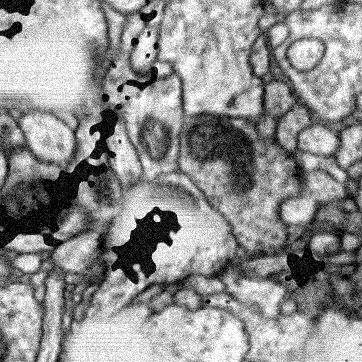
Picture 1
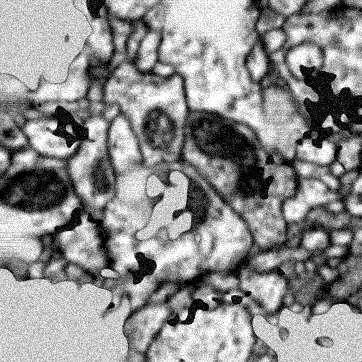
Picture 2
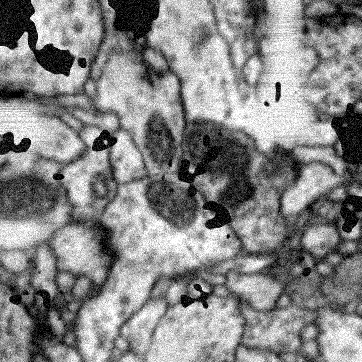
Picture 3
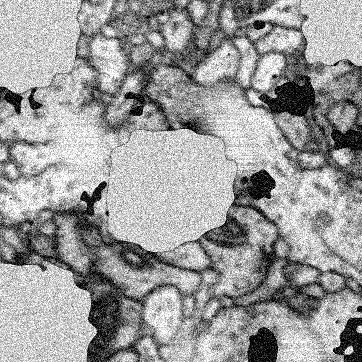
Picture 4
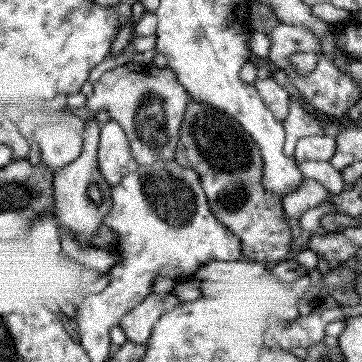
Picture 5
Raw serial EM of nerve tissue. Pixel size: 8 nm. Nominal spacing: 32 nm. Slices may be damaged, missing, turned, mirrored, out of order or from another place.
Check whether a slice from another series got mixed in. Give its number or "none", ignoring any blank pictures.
none

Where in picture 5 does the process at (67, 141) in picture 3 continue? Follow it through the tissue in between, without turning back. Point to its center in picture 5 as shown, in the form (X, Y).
(60, 146)

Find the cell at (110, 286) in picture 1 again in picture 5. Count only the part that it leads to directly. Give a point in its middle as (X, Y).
(167, 227)

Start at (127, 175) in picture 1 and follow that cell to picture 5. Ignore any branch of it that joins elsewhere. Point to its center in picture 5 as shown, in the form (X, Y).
(115, 157)

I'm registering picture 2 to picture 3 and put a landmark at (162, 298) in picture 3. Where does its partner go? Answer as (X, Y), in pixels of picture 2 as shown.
(167, 300)

